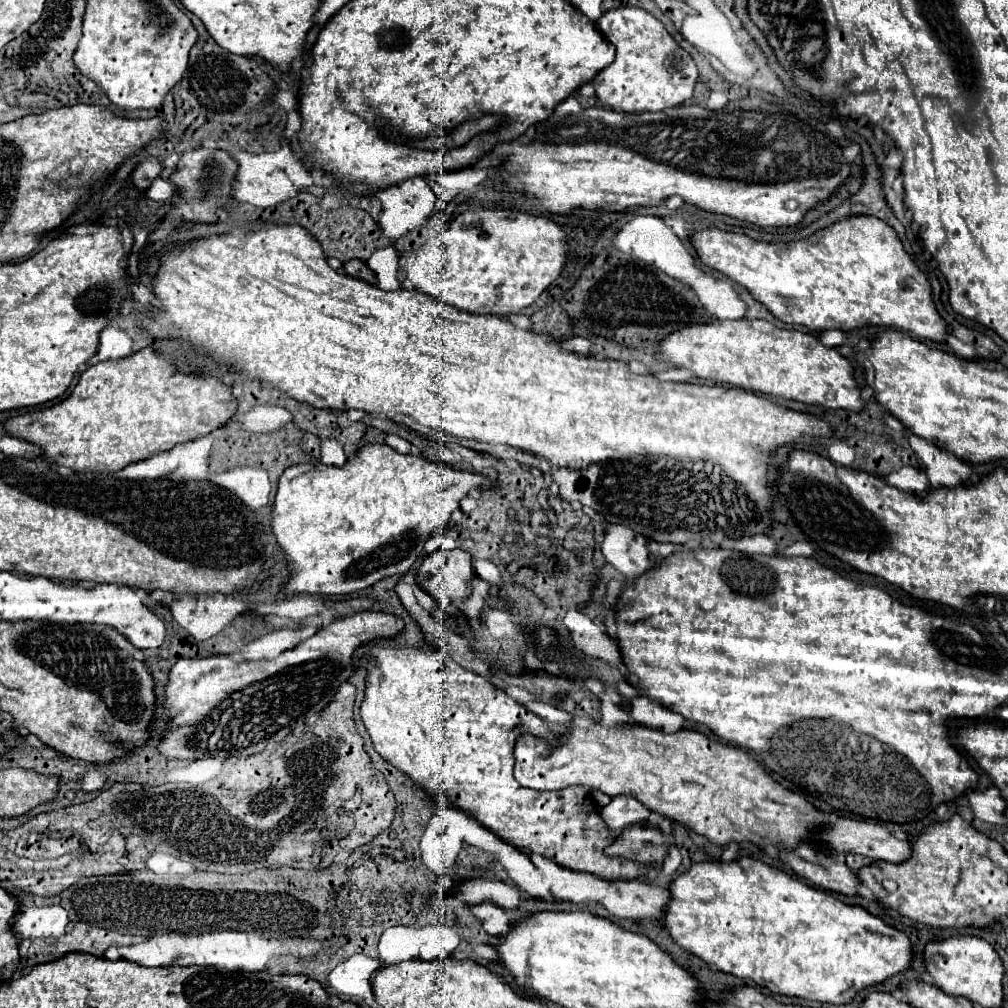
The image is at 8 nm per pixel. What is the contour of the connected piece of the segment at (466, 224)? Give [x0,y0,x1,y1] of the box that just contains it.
[407,209,569,315]

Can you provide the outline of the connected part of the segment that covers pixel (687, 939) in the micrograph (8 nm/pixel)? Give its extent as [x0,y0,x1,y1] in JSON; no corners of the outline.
[665,857,913,1005]

